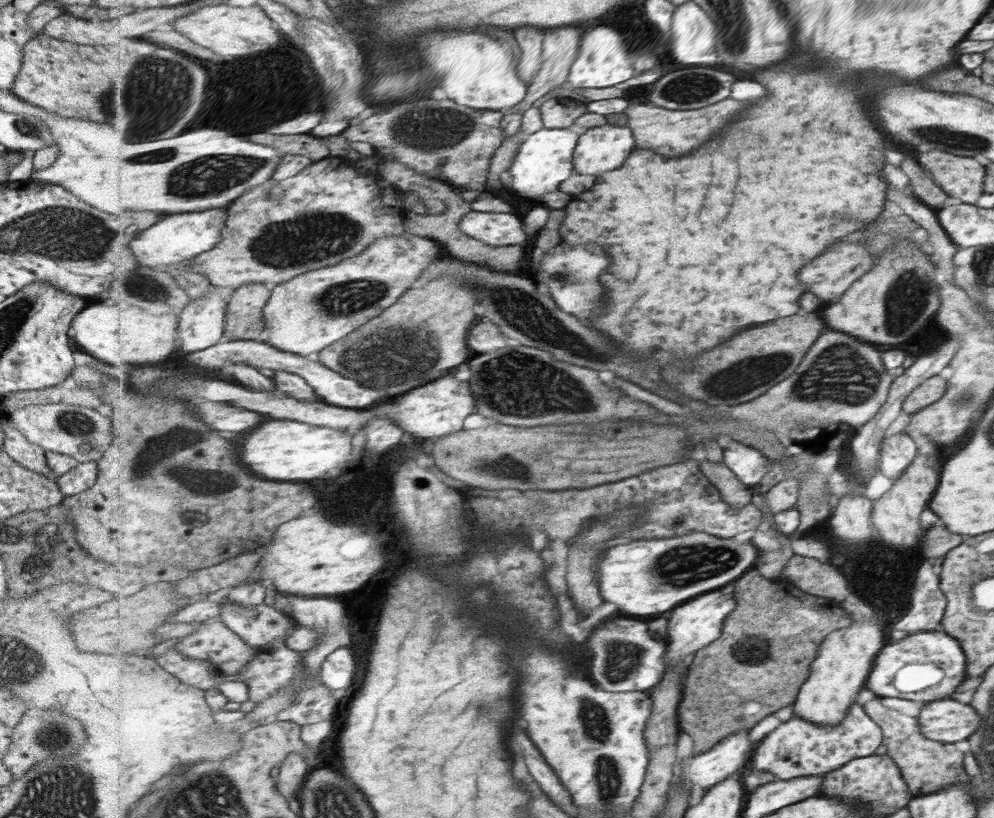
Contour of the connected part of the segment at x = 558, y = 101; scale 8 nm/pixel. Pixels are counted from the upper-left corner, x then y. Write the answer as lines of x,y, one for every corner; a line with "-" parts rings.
553,97
545,100
540,109
545,128
569,128
579,117
587,114
588,105
567,97

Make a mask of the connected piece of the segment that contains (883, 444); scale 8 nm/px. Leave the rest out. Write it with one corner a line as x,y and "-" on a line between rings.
895,433
880,440
879,452
878,472
895,480
910,466
918,451
908,434

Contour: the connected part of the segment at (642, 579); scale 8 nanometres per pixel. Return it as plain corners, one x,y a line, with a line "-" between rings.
705,531
675,538
635,540
605,552
599,564
601,594
627,614
661,614
743,576
755,567
759,555
760,549
751,541
739,543
735,538
722,539

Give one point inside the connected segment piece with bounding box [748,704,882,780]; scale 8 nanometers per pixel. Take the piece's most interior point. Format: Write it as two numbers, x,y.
795,748

